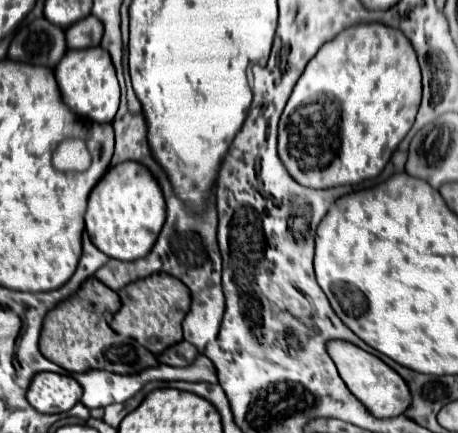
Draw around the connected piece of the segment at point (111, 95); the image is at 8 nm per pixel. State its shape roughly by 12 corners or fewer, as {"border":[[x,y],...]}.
{"border":[[101,46],[69,50],[55,78],[79,116],[111,122],[119,82]]}

